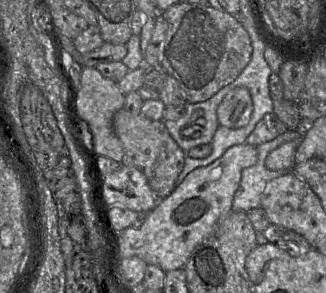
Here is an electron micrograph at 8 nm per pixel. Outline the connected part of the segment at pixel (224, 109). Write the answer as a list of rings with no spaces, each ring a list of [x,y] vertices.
[[[245,87],[231,90],[225,95],[216,110],[219,125],[231,129],[246,126],[252,112],[252,98],[249,90]]]

